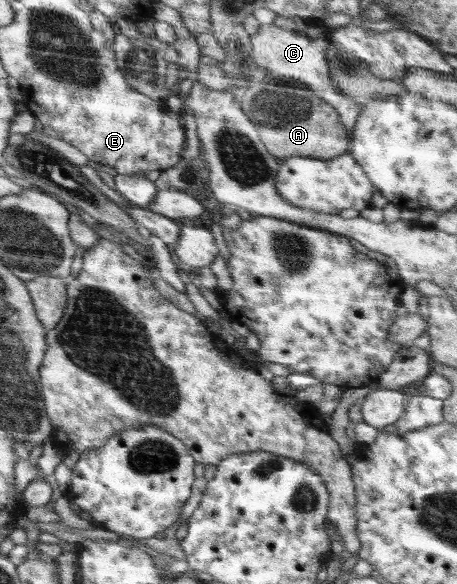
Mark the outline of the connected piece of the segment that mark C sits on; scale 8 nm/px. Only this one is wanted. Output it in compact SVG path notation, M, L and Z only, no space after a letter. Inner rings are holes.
M260 24L259 31L255 35L250 35L251 57L255 63L261 67L273 71L270 73L273 77L291 77L299 79L313 90L313 93L329 103L339 114L341 123L349 129L355 127L359 119L359 113L363 105L359 102L345 96L343 90L331 80L329 74L329 62L325 58L325 46L321 42L313 41L305 35L295 30L286 30L276 26Z

